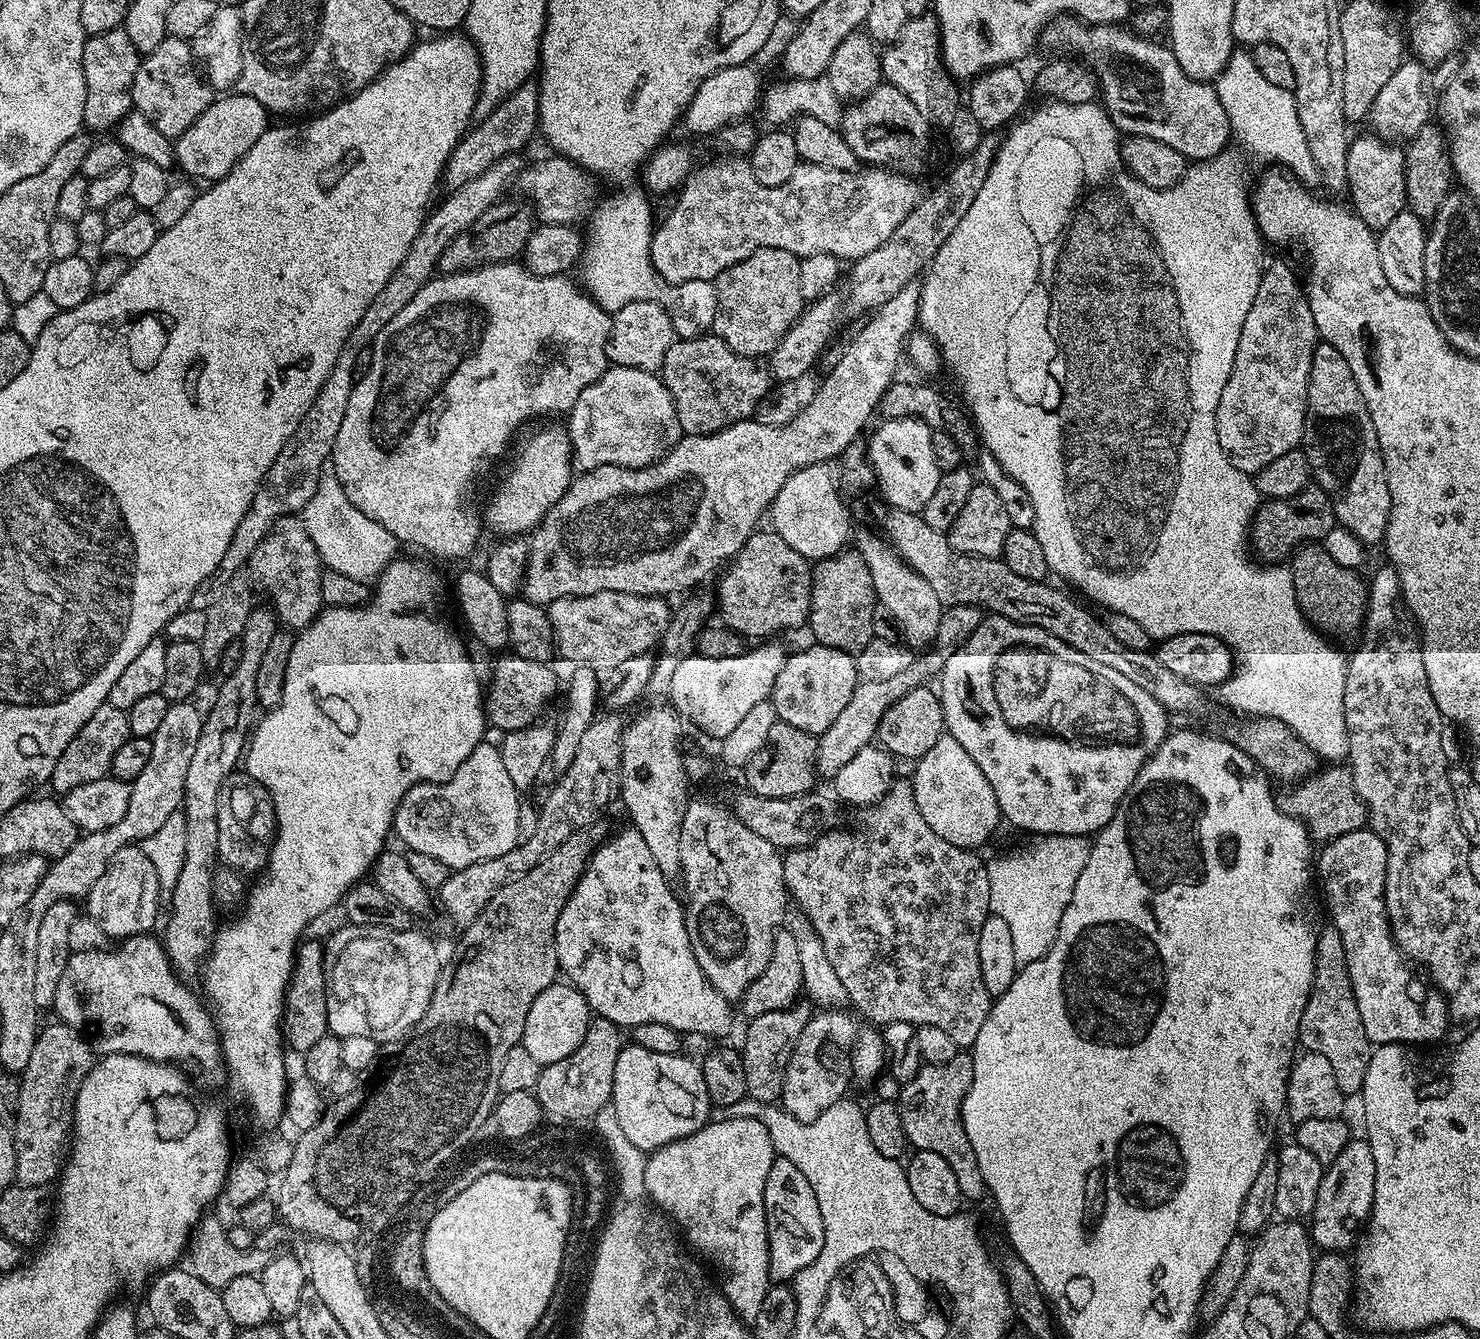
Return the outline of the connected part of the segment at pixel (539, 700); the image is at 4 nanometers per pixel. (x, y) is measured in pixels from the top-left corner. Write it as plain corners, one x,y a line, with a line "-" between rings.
504,654
495,661
493,676
486,684
484,710
489,725
500,728
501,733
522,730
541,719
540,711
552,700
556,692
556,676
552,664
522,658
515,654

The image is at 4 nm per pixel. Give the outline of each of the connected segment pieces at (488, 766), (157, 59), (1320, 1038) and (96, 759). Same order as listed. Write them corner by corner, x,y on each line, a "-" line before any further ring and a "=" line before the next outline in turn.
480,743
470,754
470,758
466,758
466,762
462,762
462,766
458,766
458,770
446,782
416,784
402,798
396,811
394,832
395,835
400,835
405,849
440,859
449,870
455,870
474,866
474,862
482,862
486,858
498,858
498,854
506,854
516,848
521,793
514,782
510,782
510,773
502,762
499,747
495,743
488,743
=
165,36
160,45
141,59
132,83
132,103
135,111
146,114
150,122
169,138
181,136
212,105
214,90
204,79
194,55
194,48
187,40
=
1331,926
1321,927
1316,938
1314,978
1310,998
1302,1014
1298,1040
1307,1051
1322,1054
1322,1058
1329,1060
1341,1090
1346,1094
1363,1093
1366,1066
1370,1066
1374,1046
1366,1038
1366,1030
1362,1030
1362,1018
1358,1015
1358,1002
1354,1002
1342,938
=
107,702
98,706
98,710
90,714
90,722
86,722
86,726
82,726
82,730
74,734
70,746
62,750
62,758
58,758
58,766
54,766
50,788
60,792
56,794
67,794
86,782
105,779
112,771
114,754
118,754
122,742
126,742
131,735
128,713
125,709
116,708

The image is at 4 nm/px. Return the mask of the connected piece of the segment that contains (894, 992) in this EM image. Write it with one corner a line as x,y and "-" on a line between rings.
897,779
880,801
861,807
859,812
857,828
853,832
833,830
818,837
810,846
793,848
784,856
784,881
789,897
814,926
818,938
822,940
822,946
830,958
830,966
834,966
834,974
838,974
842,986
846,986
851,1007
856,1007
868,1022
876,1026
894,1022
938,1026
938,1030
943,1030
945,1034
950,1034
950,1038
954,1038
957,1049
971,1049
972,1043
978,1038
978,1030
982,1030
982,1022
986,1022
994,1003
994,997
986,990
986,982
982,982
982,970
978,966
978,934
982,931
982,922
986,922
990,914
988,864
980,861
975,851
951,845
931,830
929,823
918,810
915,790
907,779

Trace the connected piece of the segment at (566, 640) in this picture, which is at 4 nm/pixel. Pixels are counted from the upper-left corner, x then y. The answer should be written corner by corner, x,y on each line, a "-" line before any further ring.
599,592
593,596
567,596
558,598
547,605
548,620
552,624
554,648
568,660
577,665
588,665
597,670
607,670
618,666
625,658
634,658
634,654
655,649
659,645
670,619
669,601
662,596
639,596
621,592

